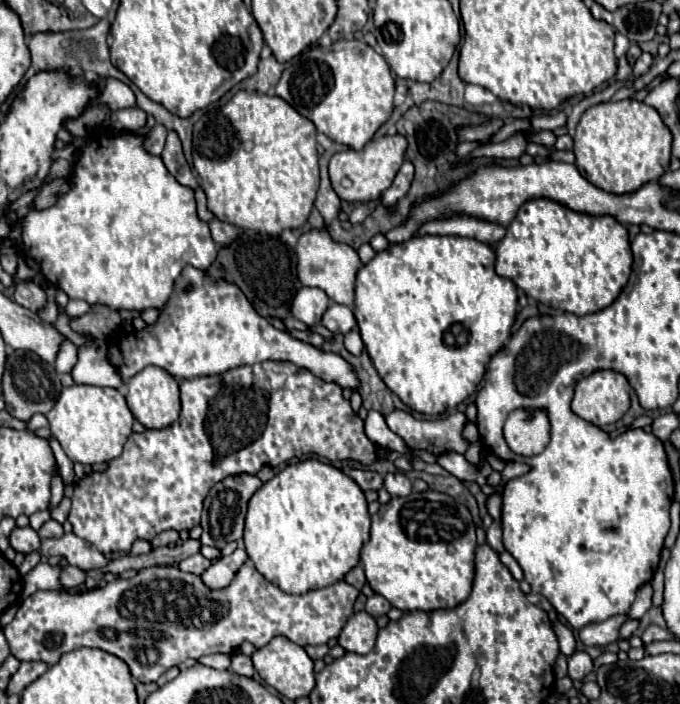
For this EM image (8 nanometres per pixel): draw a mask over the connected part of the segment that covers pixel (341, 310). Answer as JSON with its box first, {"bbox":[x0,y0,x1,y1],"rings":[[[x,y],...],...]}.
{"bbox":[321,304,357,334],"rings":[[[331,304],[327,308],[327,312],[323,314],[323,320],[321,324],[325,328],[329,328],[333,334],[347,334],[351,332],[353,328],[357,328],[357,320],[353,316],[353,310],[349,306],[343,306],[343,304]]]}

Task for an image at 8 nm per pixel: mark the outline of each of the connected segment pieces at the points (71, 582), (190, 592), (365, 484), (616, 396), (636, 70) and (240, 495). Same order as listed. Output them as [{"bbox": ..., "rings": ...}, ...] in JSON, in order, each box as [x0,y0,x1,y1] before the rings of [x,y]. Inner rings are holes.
[{"bbox":[61,566,87,588],"rings":[[[65,566],[63,572],[61,572],[61,584],[65,588],[75,588],[79,584],[83,584],[87,578],[87,572],[83,572],[81,568],[77,566]]]},{"bbox":[3,562,359,684],"rings":[[[253,562],[241,566],[235,574],[229,588],[223,590],[209,590],[199,576],[181,572],[177,566],[153,566],[141,568],[129,580],[113,580],[103,588],[87,590],[87,592],[53,592],[53,590],[39,590],[27,596],[13,622],[9,622],[3,632],[11,646],[11,654],[17,660],[41,660],[49,666],[57,664],[61,654],[91,646],[115,654],[117,658],[125,660],[131,668],[133,678],[143,684],[155,682],[163,672],[171,666],[181,664],[187,658],[201,658],[207,654],[235,654],[243,640],[253,642],[255,648],[265,646],[275,636],[287,636],[291,642],[299,646],[307,644],[327,644],[327,640],[337,638],[341,628],[345,626],[347,618],[353,614],[353,602],[359,590],[339,580],[325,588],[309,590],[307,594],[287,594],[279,590],[275,584],[265,580],[255,568]]]},{"bbox":[349,468,383,490],"rings":[[[355,468],[355,470],[351,470],[349,476],[361,486],[361,490],[379,490],[383,486],[383,478],[371,470],[357,470]]]},{"bbox":[571,370,629,426],"rings":[[[595,370],[575,384],[571,410],[595,426],[607,426],[629,410],[629,382],[621,372]]]},{"bbox":[633,52,653,76],"rings":[[[643,52],[643,54],[637,58],[635,66],[633,66],[633,76],[643,76],[643,74],[651,68],[651,64],[653,64],[653,56],[651,56],[649,52]]]},{"bbox":[201,474,263,550],"rings":[[[237,474],[237,476],[229,476],[229,478],[217,482],[213,486],[213,490],[207,494],[205,504],[203,504],[203,516],[201,516],[203,536],[201,536],[201,542],[221,550],[227,542],[239,540],[243,536],[243,522],[245,522],[247,502],[261,484],[263,482],[257,476],[251,476],[251,474]]]}]

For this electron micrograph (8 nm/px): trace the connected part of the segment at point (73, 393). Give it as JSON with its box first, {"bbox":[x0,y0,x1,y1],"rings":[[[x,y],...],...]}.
{"bbox":[47,384,135,464],"rings":[[[73,384],[59,394],[53,410],[47,414],[47,420],[51,434],[59,440],[65,454],[73,462],[81,464],[99,464],[117,458],[135,422],[119,390],[79,384]]]}

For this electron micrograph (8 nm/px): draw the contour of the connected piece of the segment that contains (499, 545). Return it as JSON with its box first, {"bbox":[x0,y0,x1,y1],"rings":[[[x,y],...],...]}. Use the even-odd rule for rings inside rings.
{"bbox":[487,522,503,552],"rings":[[[493,522],[487,530],[487,542],[489,546],[495,550],[495,552],[503,552],[503,542],[501,542],[501,524],[499,522]]]}

